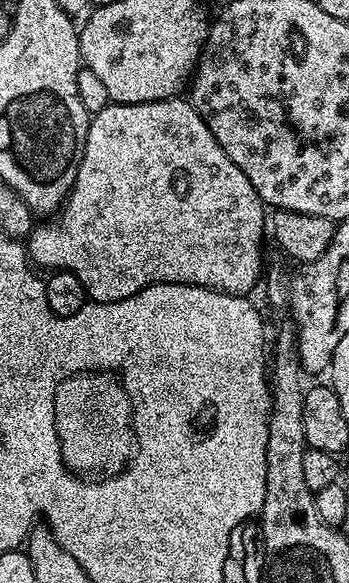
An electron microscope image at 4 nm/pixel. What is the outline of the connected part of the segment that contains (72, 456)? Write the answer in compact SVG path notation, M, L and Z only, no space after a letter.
M83 365L83 369L63 373L63 377L51 385L51 429L59 429L59 437L63 437L63 457L67 457L75 469L119 469L123 457L127 457L127 441L131 441L131 433L127 433L127 397L123 397L119 385L107 381L103 373L111 373L111 369L107 369L107 365Z

